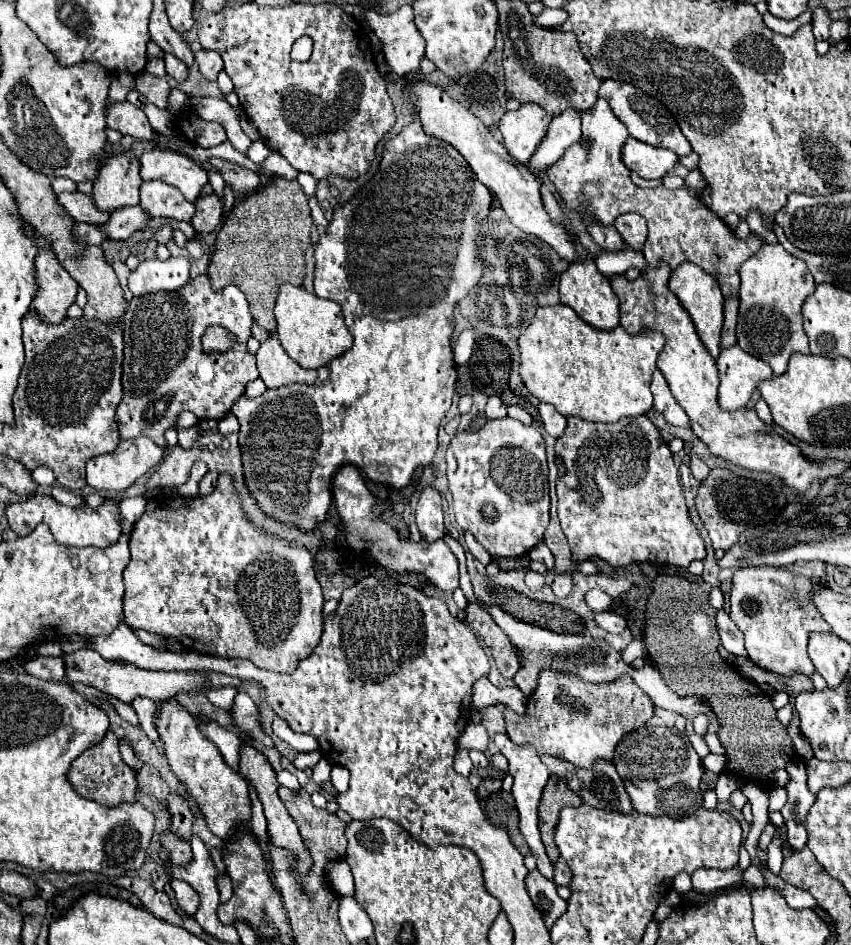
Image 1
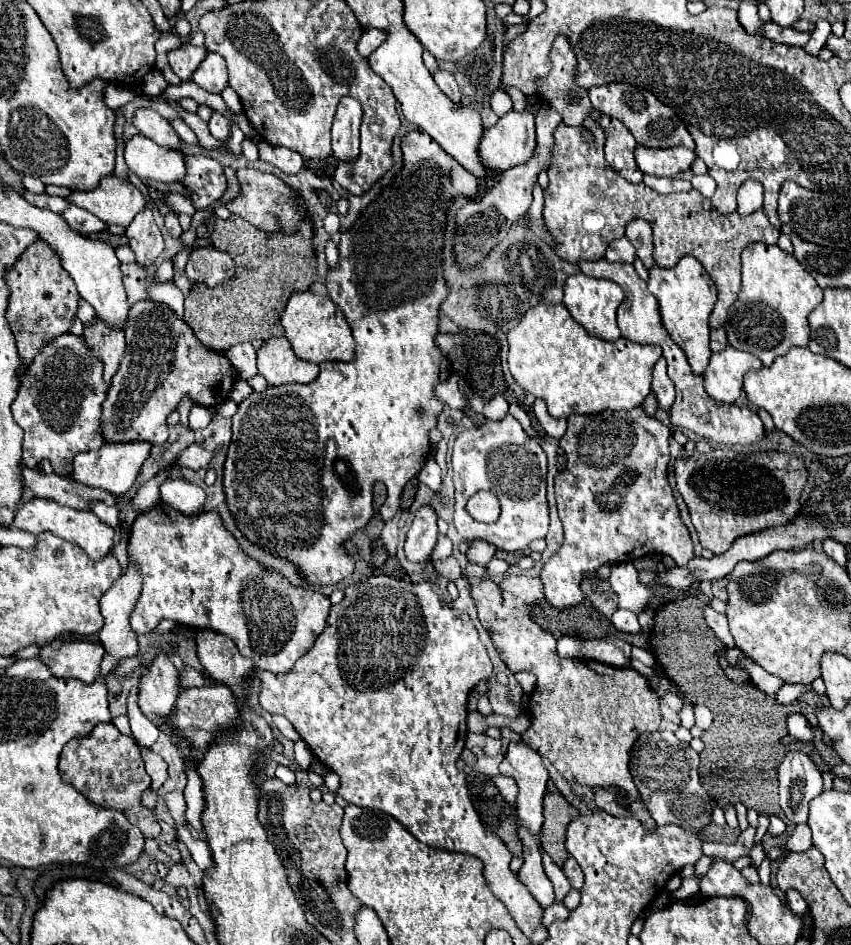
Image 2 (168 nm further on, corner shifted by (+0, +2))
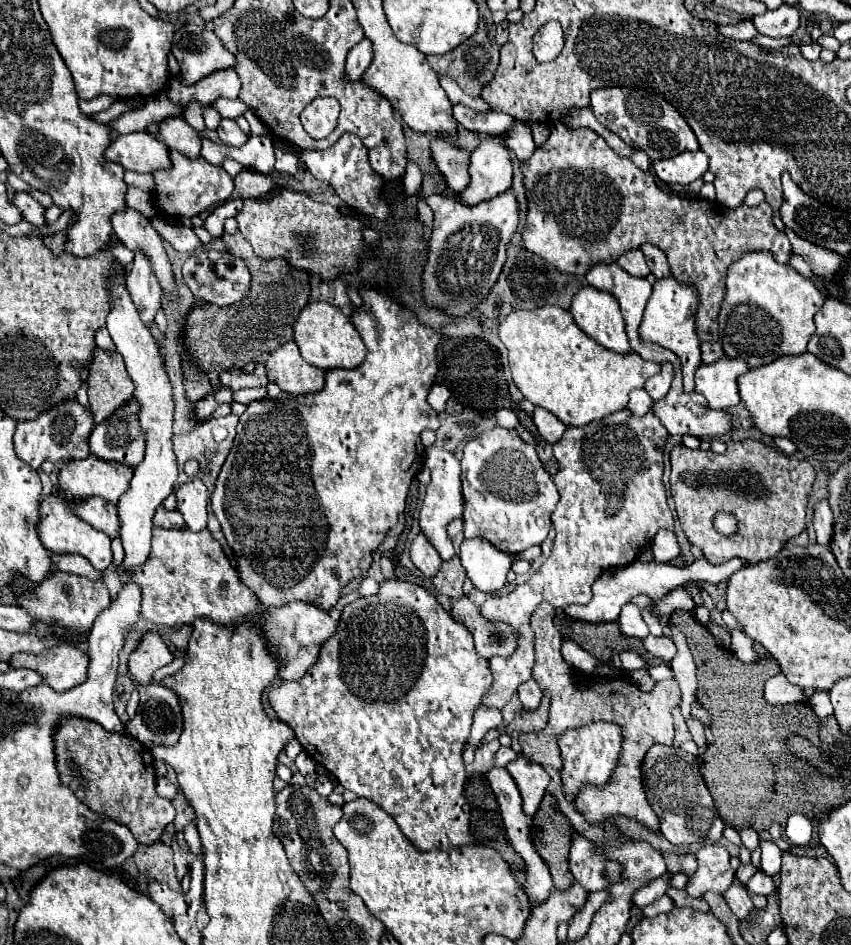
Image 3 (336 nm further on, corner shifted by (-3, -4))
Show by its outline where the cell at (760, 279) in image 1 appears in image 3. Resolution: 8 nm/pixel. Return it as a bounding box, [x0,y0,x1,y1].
[718,253,824,367]

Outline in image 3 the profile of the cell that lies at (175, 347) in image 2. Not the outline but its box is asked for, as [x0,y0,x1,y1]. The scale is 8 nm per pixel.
[88,399,144,469]

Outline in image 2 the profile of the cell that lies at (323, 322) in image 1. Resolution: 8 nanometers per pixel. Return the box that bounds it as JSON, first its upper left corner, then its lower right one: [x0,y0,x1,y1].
[281,291,355,361]

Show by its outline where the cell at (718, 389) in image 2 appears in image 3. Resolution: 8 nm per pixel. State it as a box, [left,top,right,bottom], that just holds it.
[696,357,748,409]

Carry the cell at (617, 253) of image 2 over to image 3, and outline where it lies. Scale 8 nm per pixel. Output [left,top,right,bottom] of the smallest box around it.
[618,249,650,277]

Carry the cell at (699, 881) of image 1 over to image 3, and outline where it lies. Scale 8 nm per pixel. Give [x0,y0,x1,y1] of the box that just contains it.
[642,895,674,917]

